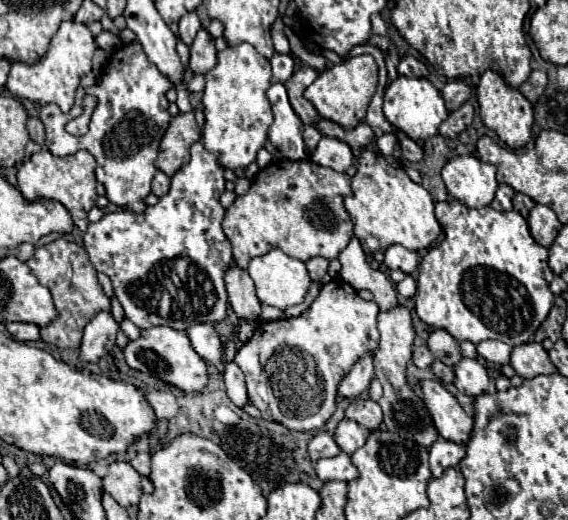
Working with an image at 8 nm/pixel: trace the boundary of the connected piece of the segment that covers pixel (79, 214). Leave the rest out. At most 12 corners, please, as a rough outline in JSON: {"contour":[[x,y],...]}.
{"contour":[[48,149],[18,167],[24,199],[60,201],[88,227],[96,205],[96,159]]}

